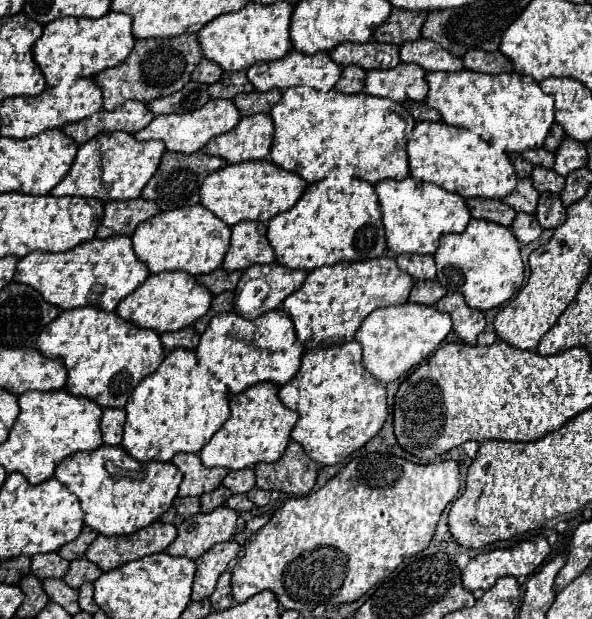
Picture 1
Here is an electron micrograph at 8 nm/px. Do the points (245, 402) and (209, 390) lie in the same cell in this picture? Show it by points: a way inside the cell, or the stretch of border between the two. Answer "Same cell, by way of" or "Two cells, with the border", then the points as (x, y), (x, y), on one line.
Two cells, with the border (198, 453), (209, 443), (215, 432), (231, 418), (230, 395)

